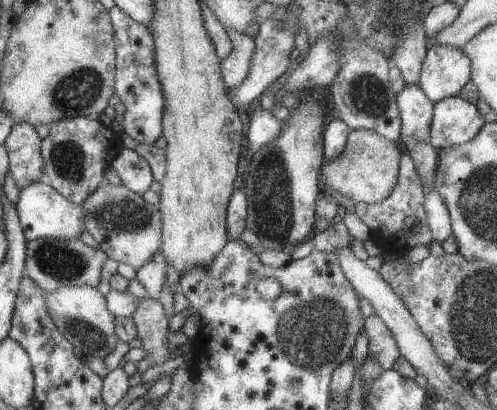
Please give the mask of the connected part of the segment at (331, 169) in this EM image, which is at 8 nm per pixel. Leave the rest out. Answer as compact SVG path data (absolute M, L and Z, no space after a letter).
M351 129L342 154L322 165L322 185L351 198L354 203L380 202L390 196L398 182L401 154L401 144L368 129Z

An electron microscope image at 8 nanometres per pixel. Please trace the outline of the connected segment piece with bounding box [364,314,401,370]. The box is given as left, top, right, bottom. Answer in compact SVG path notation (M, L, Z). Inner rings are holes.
M374 314L365 320L364 330L369 340L369 354L386 370L392 369L401 352L386 323Z

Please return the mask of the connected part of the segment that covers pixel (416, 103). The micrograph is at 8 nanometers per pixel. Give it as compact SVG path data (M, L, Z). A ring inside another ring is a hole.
M405 85L397 96L401 116L403 144L419 141L431 144L430 127L433 119L434 103L418 85Z

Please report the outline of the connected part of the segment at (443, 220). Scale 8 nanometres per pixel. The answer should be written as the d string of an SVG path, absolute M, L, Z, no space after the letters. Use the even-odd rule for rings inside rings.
M434 187L431 191L426 191L425 209L427 225L431 228L432 241L435 240L442 244L444 240L452 236L453 230L448 207Z

